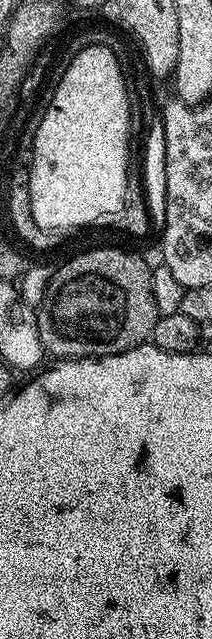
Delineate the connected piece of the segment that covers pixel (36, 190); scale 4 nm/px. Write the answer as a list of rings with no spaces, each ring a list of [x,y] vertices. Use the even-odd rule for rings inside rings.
[[[101,44],[89,45],[87,48],[81,48],[74,55],[67,67],[62,68],[61,74],[58,76],[57,82],[54,84],[53,92],[55,96],[51,99],[51,104],[38,116],[37,122],[33,127],[34,139],[32,141],[31,150],[29,152],[30,175],[28,177],[29,197],[31,198],[32,217],[37,225],[44,230],[53,230],[58,233],[65,233],[70,227],[87,227],[90,223],[95,223],[98,219],[103,219],[106,215],[111,217],[118,216],[123,208],[125,201],[125,189],[127,181],[127,157],[129,154],[129,146],[127,142],[132,142],[131,119],[129,97],[126,91],[126,82],[122,77],[121,65],[118,64],[118,57],[114,55],[113,50],[103,47]]]

